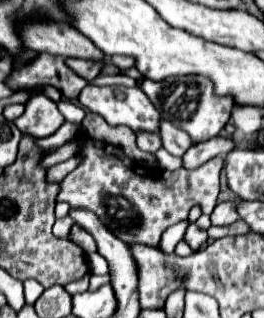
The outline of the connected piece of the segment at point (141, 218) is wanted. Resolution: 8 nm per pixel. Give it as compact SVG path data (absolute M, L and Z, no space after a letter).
M83 140L83 150L81 150L81 164L65 176L65 180L61 182L61 192L59 192L59 200L67 200L69 206L73 210L83 208L89 212L95 212L101 222L105 222L105 226L117 236L121 238L125 244L133 244L133 242L143 242L147 246L157 246L161 234L187 218L189 210L193 206L201 206L203 214L211 214L215 204L217 204L217 194L219 194L219 174L221 174L221 166L223 160L221 156L211 158L205 166L189 172L189 170L151 170L145 166L137 166L137 162L129 160L121 148L111 146L107 142L99 142L99 140Z

